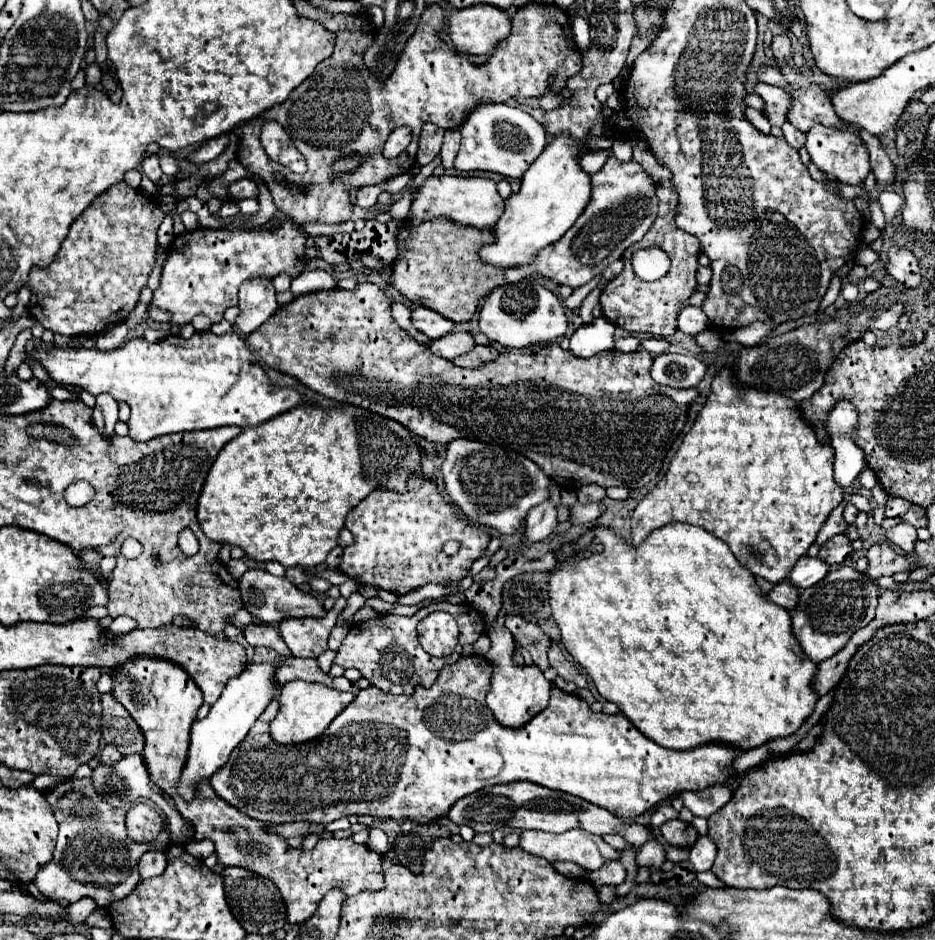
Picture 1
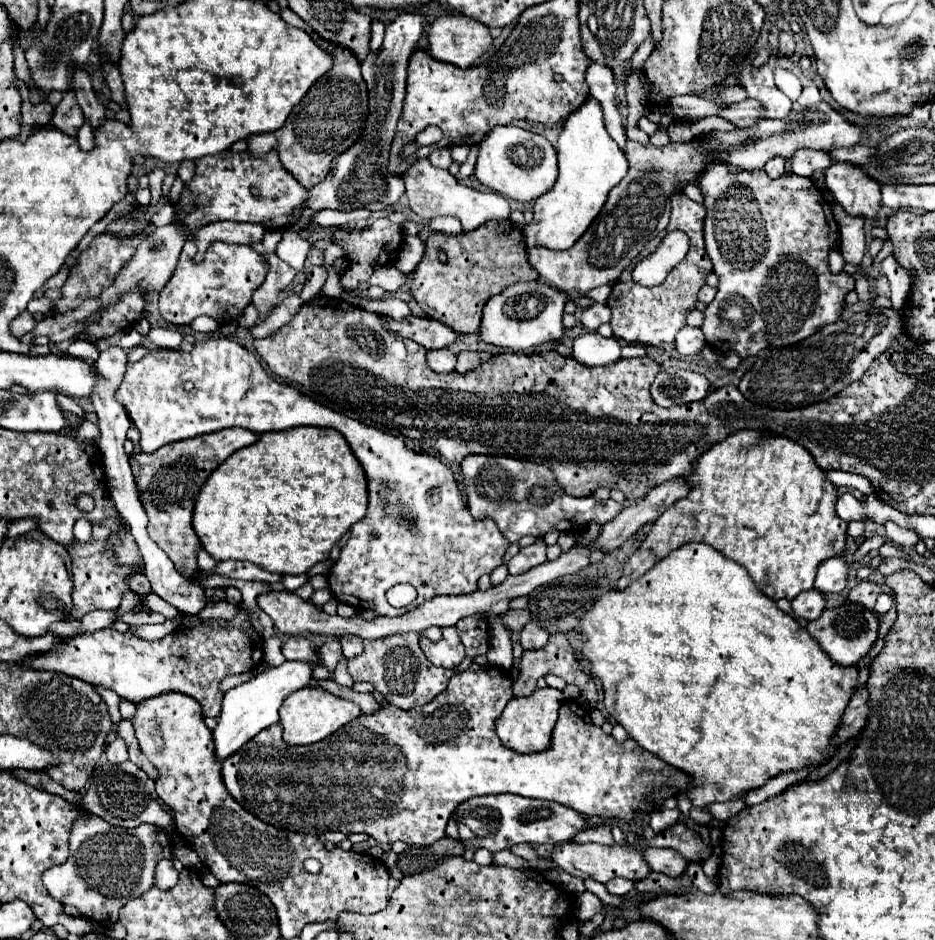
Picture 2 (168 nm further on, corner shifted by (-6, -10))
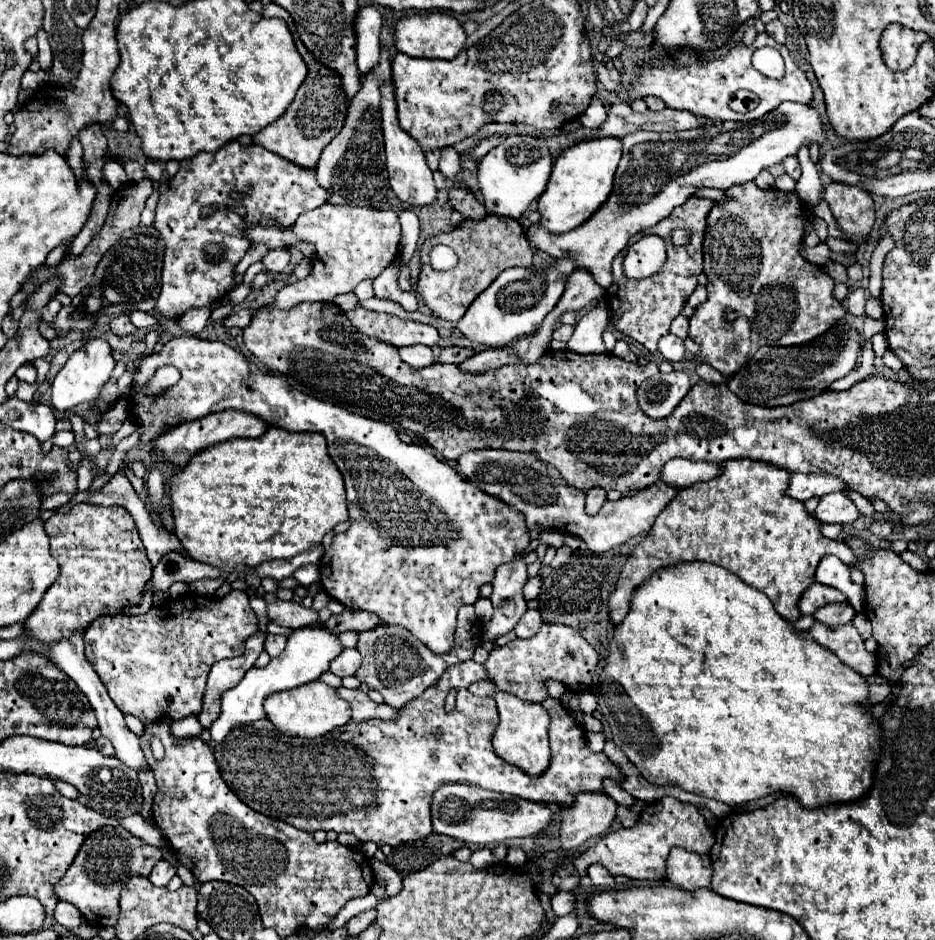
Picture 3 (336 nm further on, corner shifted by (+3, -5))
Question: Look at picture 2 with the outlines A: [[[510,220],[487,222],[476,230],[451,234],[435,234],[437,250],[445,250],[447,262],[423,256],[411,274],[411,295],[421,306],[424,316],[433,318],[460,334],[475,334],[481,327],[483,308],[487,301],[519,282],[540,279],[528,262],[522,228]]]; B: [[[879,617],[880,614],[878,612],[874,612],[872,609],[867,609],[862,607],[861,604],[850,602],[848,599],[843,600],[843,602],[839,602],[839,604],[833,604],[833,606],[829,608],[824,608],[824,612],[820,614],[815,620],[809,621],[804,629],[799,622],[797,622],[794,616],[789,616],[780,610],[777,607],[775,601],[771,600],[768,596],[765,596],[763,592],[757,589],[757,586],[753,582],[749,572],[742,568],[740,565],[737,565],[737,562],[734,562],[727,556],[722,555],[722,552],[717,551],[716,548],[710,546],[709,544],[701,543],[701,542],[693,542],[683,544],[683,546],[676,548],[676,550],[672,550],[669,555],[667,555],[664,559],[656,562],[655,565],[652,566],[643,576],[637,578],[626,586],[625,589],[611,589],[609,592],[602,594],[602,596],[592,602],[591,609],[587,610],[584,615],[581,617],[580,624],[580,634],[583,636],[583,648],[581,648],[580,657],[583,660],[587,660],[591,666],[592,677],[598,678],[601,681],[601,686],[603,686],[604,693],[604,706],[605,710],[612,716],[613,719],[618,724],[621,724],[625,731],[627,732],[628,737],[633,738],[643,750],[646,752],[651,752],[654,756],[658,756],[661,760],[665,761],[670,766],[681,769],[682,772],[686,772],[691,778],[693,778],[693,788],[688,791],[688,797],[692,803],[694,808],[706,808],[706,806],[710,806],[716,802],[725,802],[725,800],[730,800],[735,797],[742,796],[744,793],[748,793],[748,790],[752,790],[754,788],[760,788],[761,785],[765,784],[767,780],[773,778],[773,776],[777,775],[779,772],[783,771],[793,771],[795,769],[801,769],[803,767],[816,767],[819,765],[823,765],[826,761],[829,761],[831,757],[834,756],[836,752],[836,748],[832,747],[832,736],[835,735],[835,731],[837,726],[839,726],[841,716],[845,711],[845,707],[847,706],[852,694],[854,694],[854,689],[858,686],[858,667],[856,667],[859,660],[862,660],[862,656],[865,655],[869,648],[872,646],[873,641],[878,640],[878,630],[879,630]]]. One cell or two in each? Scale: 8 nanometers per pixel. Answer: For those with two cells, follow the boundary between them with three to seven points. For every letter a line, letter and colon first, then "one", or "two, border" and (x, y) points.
A: one
B: two, border (806, 628), (806, 631), (818, 643), (818, 646), (833, 661), (844, 666), (855, 665)

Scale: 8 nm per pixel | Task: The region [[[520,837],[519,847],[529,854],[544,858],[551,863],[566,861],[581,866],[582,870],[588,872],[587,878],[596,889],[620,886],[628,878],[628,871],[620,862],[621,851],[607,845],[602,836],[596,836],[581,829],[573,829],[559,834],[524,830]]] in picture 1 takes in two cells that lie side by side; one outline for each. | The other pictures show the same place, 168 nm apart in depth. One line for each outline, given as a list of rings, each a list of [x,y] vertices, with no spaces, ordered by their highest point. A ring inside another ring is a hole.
[[[581,829],[568,830],[568,832],[559,834],[540,830],[524,830],[520,837],[519,847],[525,852],[544,858],[551,863],[558,861],[575,863],[586,872],[598,870],[606,862],[622,860],[621,851],[607,845],[602,836],[596,836]]]
[[[620,861],[604,863],[598,870],[590,871],[587,878],[596,889],[620,886],[628,878],[628,871]]]

